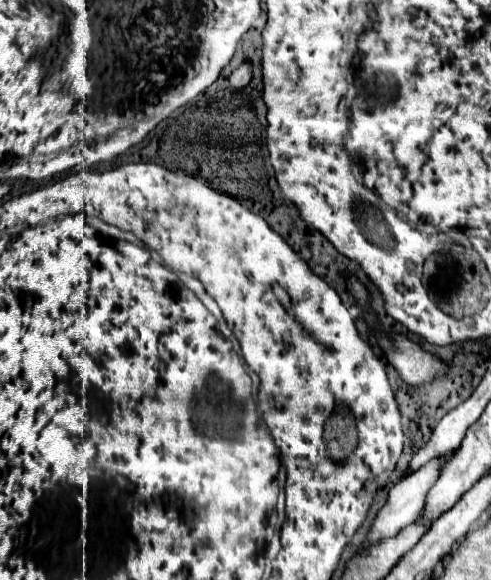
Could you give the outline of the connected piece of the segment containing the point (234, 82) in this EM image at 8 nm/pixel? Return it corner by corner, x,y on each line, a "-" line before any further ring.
242,63
236,71
232,71
232,75
228,77
228,83
234,89
242,89
242,87
246,87
250,83
250,79
252,79
252,65

